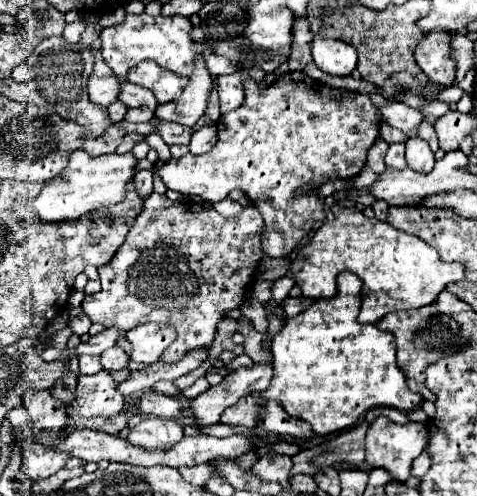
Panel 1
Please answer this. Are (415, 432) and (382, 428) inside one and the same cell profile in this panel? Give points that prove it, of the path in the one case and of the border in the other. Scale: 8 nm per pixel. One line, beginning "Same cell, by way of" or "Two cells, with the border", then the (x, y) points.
Same cell, by way of (399, 432)

